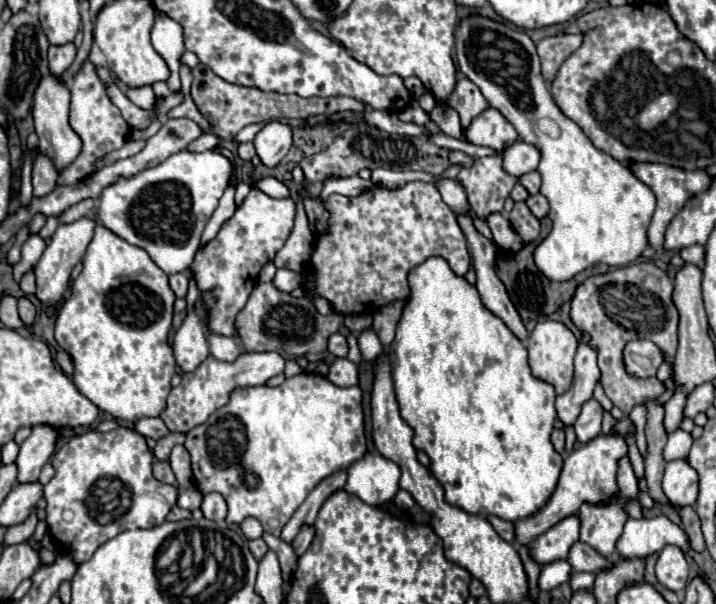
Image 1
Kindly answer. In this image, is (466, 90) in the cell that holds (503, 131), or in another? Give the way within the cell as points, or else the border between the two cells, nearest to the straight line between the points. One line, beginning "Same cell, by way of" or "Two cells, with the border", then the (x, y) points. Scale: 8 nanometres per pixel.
Two cells, with the border (464, 130), (467, 130), (472, 121), (477, 119), (477, 116), (480, 116), (483, 112), (488, 111), (490, 107)

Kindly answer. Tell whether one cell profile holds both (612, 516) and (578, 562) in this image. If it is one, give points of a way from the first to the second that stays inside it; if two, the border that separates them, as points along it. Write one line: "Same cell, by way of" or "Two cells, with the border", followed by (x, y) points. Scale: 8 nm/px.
Two cells, with the border (579, 541), (583, 544), (588, 544), (594, 551), (597, 551), (601, 556), (605, 556), (605, 558), (615, 558)

